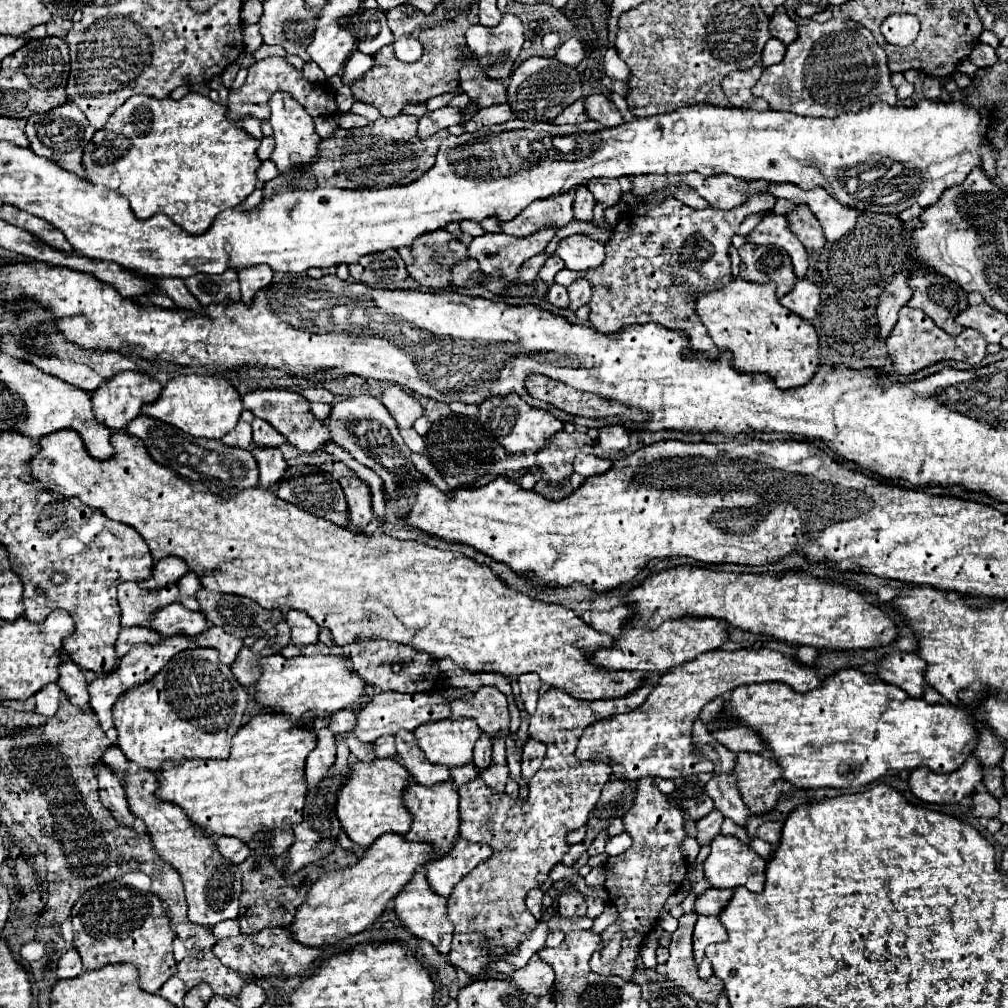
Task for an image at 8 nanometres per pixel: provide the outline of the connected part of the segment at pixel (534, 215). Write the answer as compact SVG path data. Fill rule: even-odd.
M575 187L573 191L565 191L565 195L557 195L557 199L539 199L537 203L531 203L521 215L517 215L517 219L511 219L511 221L501 221L497 219L497 223L501 225L503 233L509 233L509 235L515 235L515 237L525 237L525 235L531 235L533 231L539 231L543 227L555 227L555 229L561 229L563 225L567 225L571 219L573 219L573 197L575 197Z

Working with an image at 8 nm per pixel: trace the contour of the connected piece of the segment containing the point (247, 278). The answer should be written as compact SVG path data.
M265 265L247 267L247 269L239 269L237 277L239 277L239 285L241 285L241 299L245 299L245 303L249 305L251 299L255 297L255 293L271 283L273 271L269 271L269 267L265 267Z

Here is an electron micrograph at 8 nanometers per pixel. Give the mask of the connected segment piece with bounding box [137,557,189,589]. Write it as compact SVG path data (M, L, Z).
M165 557L161 561L155 561L153 565L153 575L145 581L139 581L137 585L141 589L161 589L167 587L169 583L175 583L177 579L181 579L187 573L187 565L177 559L177 557Z

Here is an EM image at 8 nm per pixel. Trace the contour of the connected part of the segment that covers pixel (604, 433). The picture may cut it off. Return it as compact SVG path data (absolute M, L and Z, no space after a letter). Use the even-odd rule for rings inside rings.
M609 425L599 429L599 437L597 443L601 449L605 451L619 451L625 449L629 445L629 431L621 425Z

